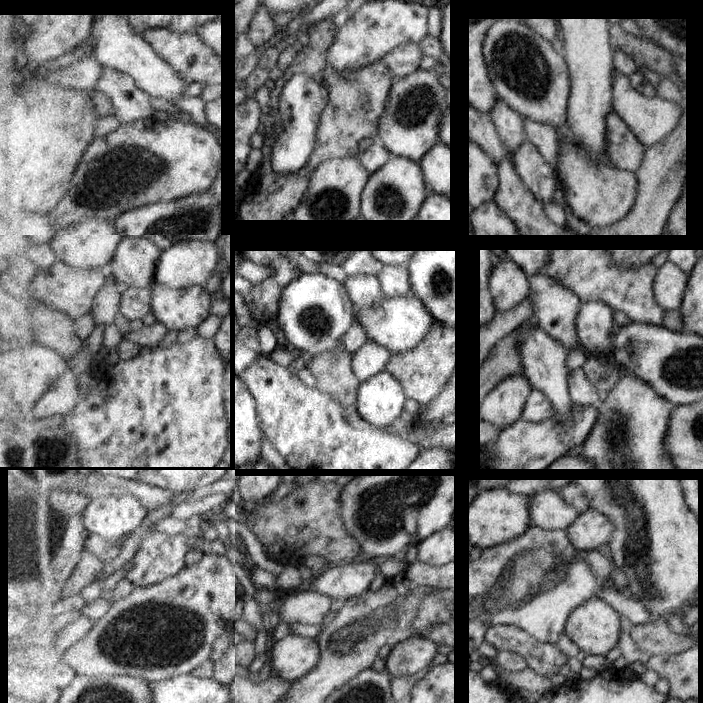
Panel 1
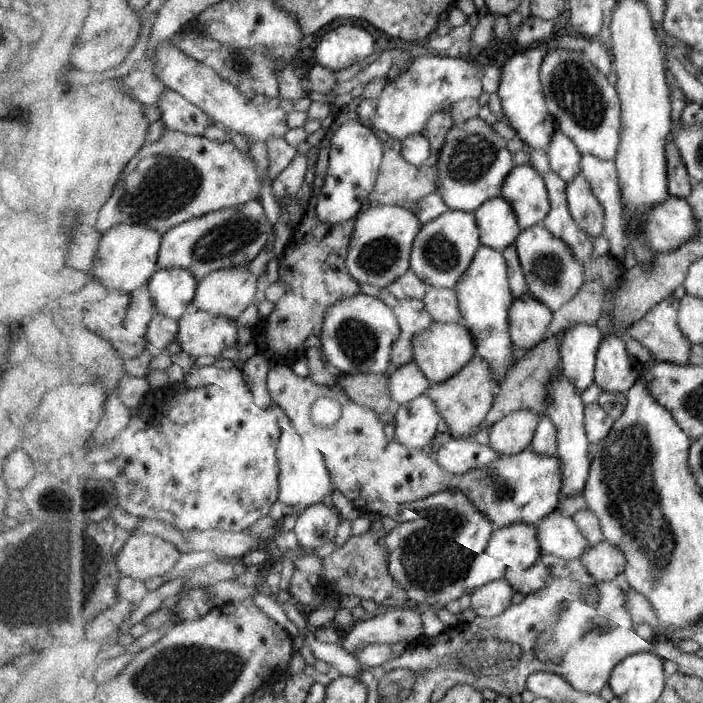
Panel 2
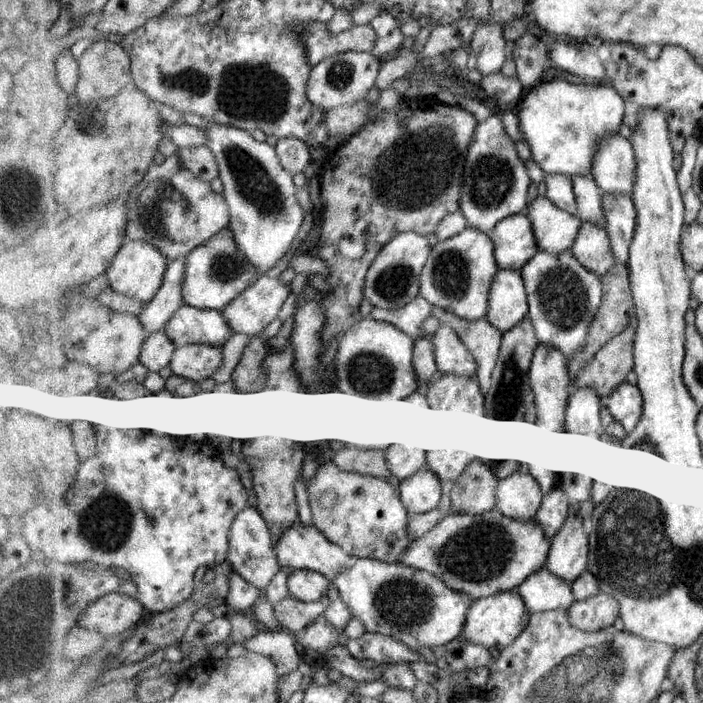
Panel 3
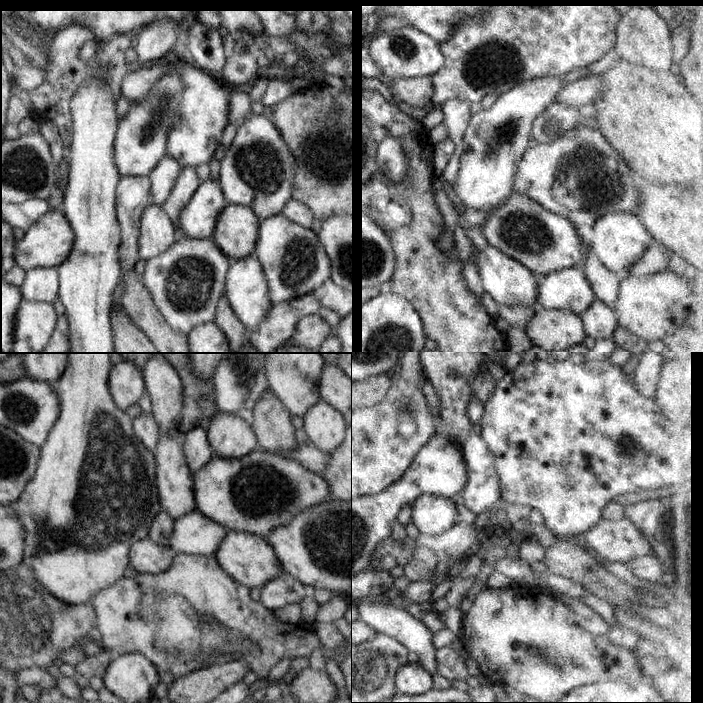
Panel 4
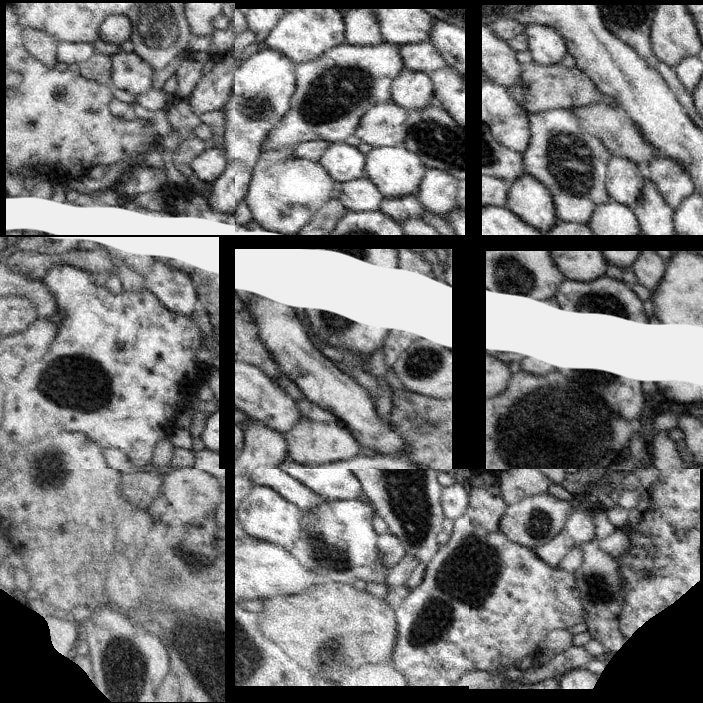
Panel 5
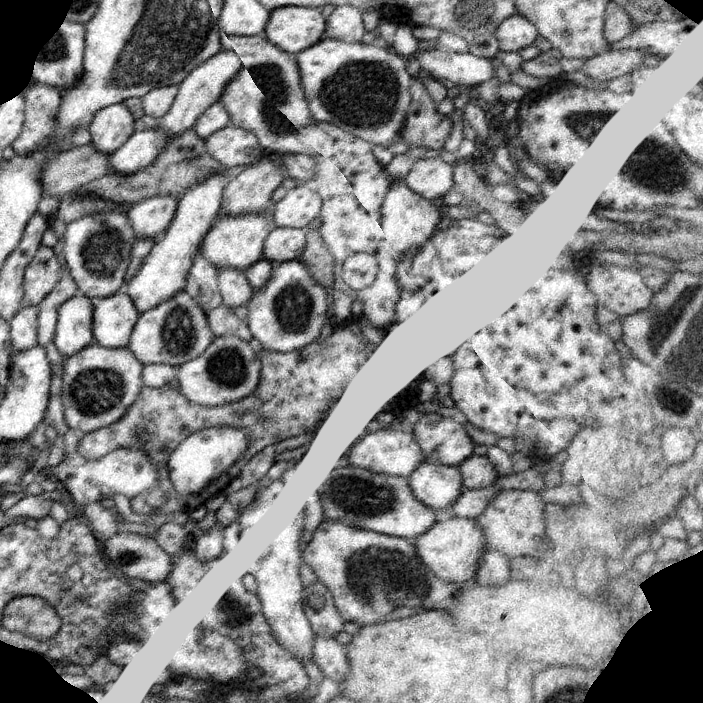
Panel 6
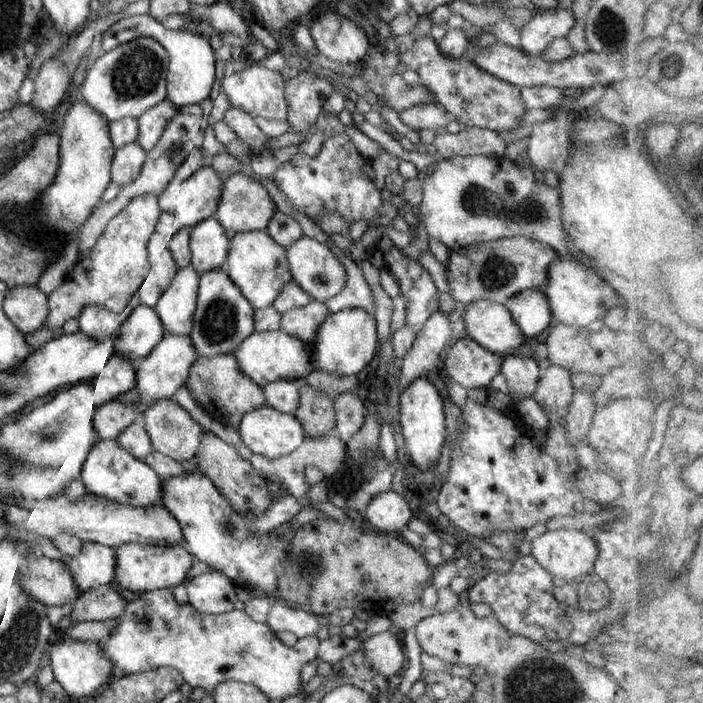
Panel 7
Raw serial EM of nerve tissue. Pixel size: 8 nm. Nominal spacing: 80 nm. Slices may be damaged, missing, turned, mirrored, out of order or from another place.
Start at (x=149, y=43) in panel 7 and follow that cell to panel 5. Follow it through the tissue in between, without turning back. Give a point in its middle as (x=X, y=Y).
(x=700, y=219)

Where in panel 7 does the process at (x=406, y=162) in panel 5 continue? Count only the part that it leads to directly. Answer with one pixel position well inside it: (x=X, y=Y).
(x=265, y=357)

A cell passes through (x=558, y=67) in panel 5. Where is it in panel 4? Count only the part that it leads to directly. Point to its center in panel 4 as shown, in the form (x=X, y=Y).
(x=129, y=346)

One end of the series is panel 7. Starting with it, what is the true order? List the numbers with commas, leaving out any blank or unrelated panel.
7, 1, 2, 6, 4, 3, 5

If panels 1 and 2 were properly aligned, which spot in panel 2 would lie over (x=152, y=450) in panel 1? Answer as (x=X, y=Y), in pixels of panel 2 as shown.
(x=199, y=494)

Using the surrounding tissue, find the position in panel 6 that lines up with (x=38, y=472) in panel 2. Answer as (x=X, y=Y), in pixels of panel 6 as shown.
(x=659, y=429)

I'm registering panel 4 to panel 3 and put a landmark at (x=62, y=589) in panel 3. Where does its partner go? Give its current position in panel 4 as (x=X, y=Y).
(x=676, y=517)

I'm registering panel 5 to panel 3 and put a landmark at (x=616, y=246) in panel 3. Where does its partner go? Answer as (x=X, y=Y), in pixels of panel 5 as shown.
(x=646, y=173)

